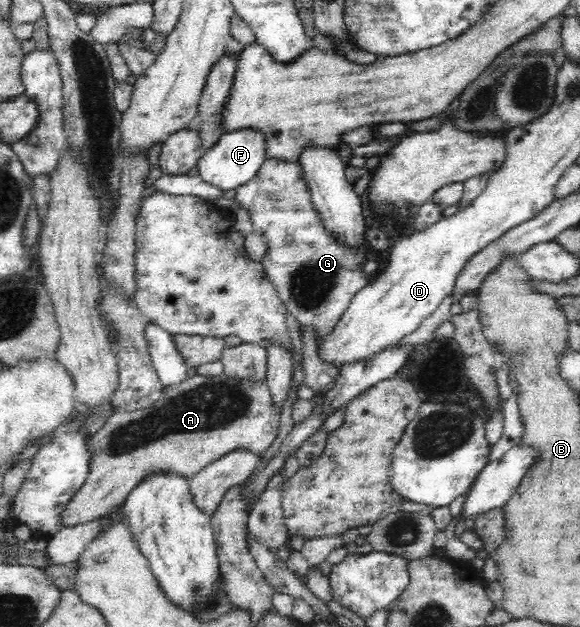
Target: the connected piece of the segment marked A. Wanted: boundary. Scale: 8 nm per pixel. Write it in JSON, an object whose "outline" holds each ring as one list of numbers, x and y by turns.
{"outline":[[225,373,214,377,197,374,173,384,165,388,159,401,148,409,132,413,115,410,103,427,88,439,88,451,92,459,89,462,89,473,84,485,65,504,64,511,60,513,60,525,71,528,113,513,149,473,177,473,189,480,207,465,235,449,253,451,259,456,275,439,280,414,281,411,272,404,272,394,269,393,266,381,239,381]]}

